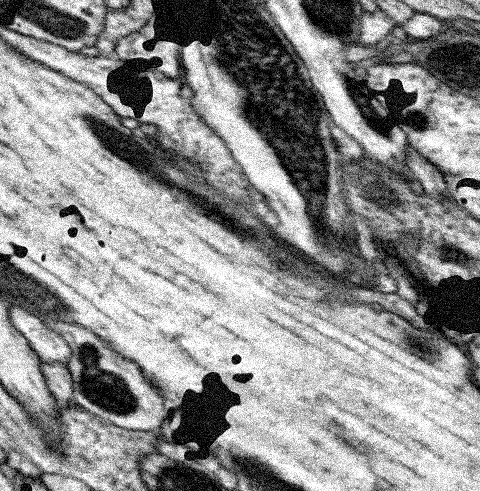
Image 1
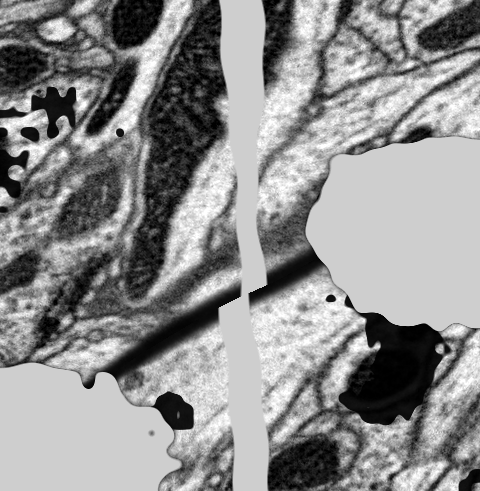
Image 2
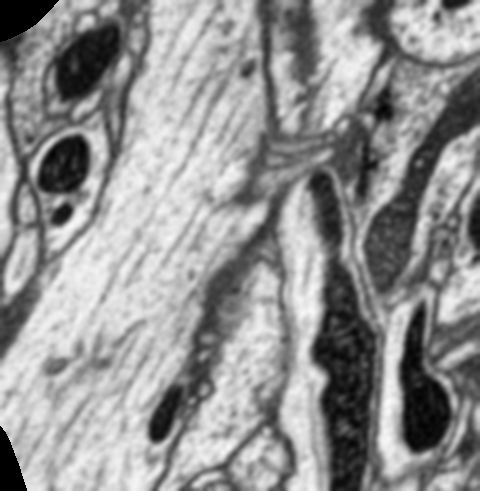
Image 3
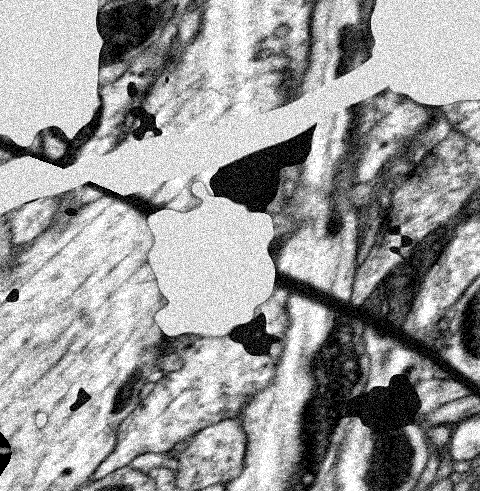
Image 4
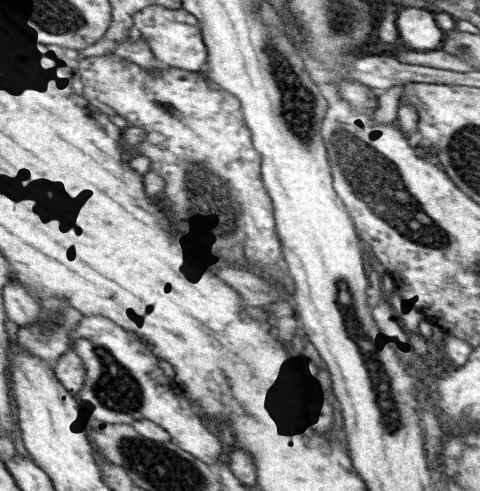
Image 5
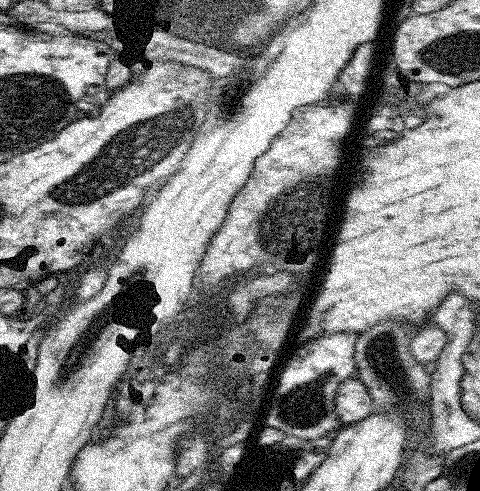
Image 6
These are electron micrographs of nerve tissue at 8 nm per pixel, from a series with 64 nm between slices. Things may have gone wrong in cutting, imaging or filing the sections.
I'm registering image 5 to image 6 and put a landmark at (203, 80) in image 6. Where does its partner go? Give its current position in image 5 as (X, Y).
(329, 92)

